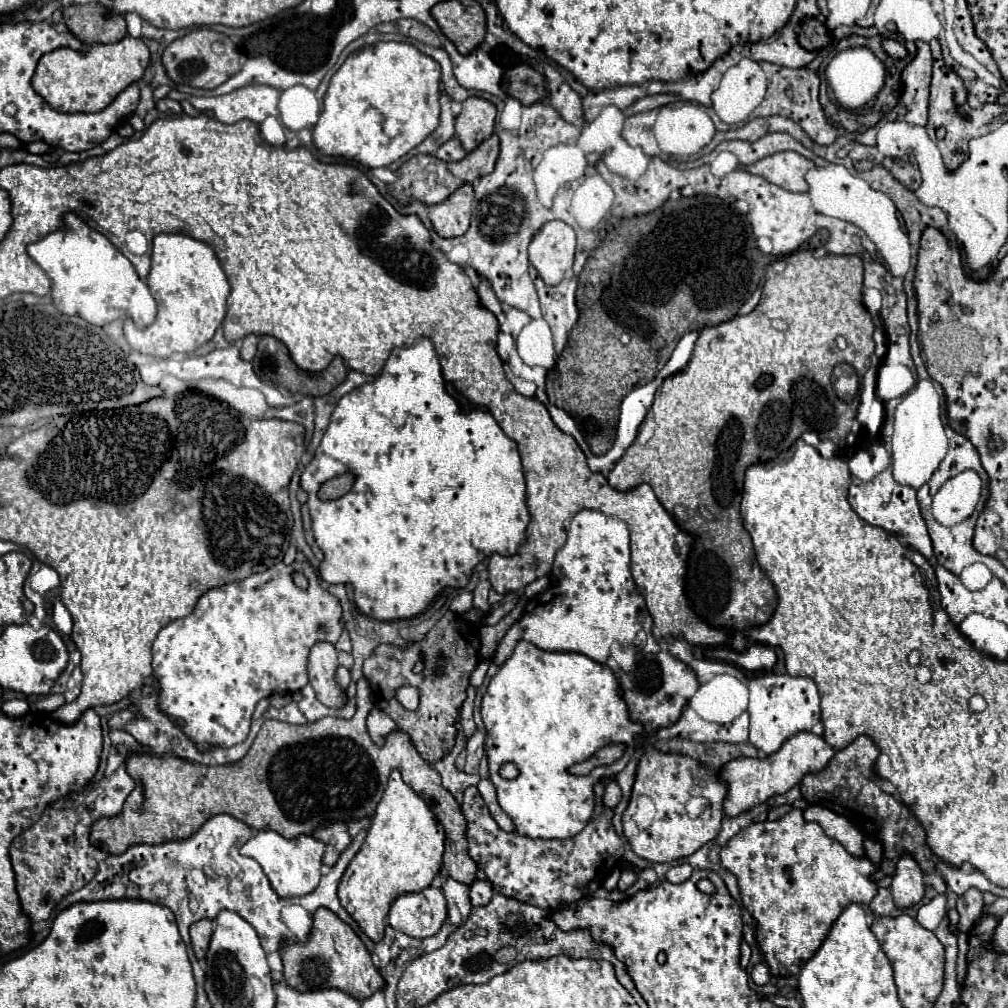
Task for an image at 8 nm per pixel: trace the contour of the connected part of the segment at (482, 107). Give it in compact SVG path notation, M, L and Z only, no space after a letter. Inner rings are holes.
M477 96L463 102L463 110L455 120L455 136L463 144L465 152L475 150L483 140L487 140L495 130L497 108Z

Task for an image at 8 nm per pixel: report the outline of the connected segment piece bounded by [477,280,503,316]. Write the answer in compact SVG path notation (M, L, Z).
M481 280L481 286L477 288L477 292L479 292L481 304L483 304L487 310L491 310L495 316L503 312L503 310L501 310L501 302L497 300L497 296L495 296L495 292L491 290L491 286L489 286L487 280Z

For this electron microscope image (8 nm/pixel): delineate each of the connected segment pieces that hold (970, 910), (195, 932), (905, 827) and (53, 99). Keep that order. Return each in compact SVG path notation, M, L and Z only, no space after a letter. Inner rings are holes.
M969 888L963 896L959 896L957 900L957 912L961 916L959 930L969 932L975 920L981 916L981 910L983 910L983 896L977 888Z
M199 920L191 926L191 946L199 960L205 960L205 954L207 954L209 942L211 942L211 934L213 934L211 920Z
M869 736L855 738L847 748L837 750L821 772L803 776L803 780L801 780L803 798L809 804L819 804L837 814L847 816L865 836L875 836L885 846L885 858L883 858L881 870L873 874L873 880L879 880L883 876L893 876L897 858L905 852L911 852L921 868L935 866L933 852L929 850L929 846L925 842L923 826L917 822L917 818L909 812L909 808L905 804L901 804L899 800L895 800L889 794L885 794L875 784L873 764L875 764L877 756L879 756L879 750Z
M125 36L115 44L91 44L85 52L55 48L41 56L31 86L57 112L101 112L115 96L135 80L141 80L149 64L149 50L143 40Z

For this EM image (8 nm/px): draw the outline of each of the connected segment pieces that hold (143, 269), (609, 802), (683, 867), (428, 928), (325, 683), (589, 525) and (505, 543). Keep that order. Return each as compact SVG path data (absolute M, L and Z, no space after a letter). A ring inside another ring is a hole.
M145 252L145 258L137 258L137 256L133 256L133 258L129 258L129 260L131 260L131 264L137 268L137 274L139 274L141 278L147 278L147 274L149 274L149 266L151 266L151 254Z
M611 780L607 786L605 786L605 796L603 796L603 804L609 806L609 808L615 808L621 800L621 790L619 790L619 784L615 780Z
M681 862L681 864L675 864L673 868L669 868L665 878L669 882L673 882L673 884L681 884L681 882L685 882L691 876L691 872L693 872L693 868L687 862Z
M429 886L421 892L401 894L389 912L389 924L413 938L427 938L439 932L447 920L447 902L441 890Z
M331 642L313 644L307 664L309 684L315 688L317 698L325 706L343 706L345 702L345 690L341 690L333 680L337 666L337 650Z
M581 510L569 526L567 544L553 562L553 584L531 598L523 616L507 630L499 642L493 662L501 666L519 640L527 640L547 652L579 652L595 662L613 668L609 646L613 640L631 644L639 630L651 636L653 620L643 594L631 576L629 528L623 520L605 516L597 510Z
M421 338L417 344L413 344L409 348L393 348L393 352L379 376L381 378L377 378L375 382L359 386L339 400L335 412L331 414L331 424L321 440L321 446L315 452L315 458L301 474L301 488L309 494L307 504L311 510L315 542L325 554L325 558L319 566L321 578L329 584L353 584L355 604L363 614L367 614L375 620L399 620L399 618L411 618L411 616L423 612L429 606L429 602L437 596L437 592L441 592L445 586L465 588L471 578L473 568L483 558L491 556L493 552L499 552L503 556L513 556L517 552L517 548L525 542L529 510L525 504L525 478L523 478L523 466L521 466L521 458L517 452L517 444L511 438L507 438L507 434L495 422L491 412L487 412L487 410L473 410L469 414L459 412L457 402L445 392L439 356L429 338ZM345 472L357 474L353 488L343 498L329 500L329 502L319 500L319 496L317 496L319 486L323 482L331 480L333 476L339 476Z

